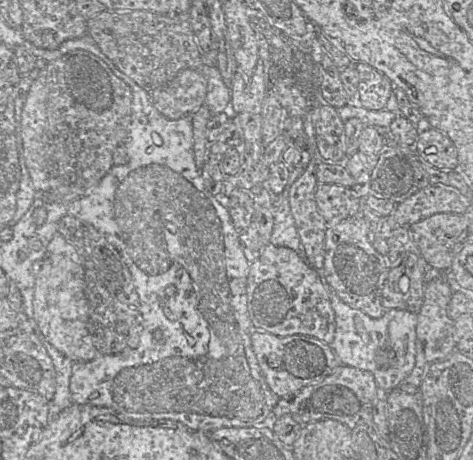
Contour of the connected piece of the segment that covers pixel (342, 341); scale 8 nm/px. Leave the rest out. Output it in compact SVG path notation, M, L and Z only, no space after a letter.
M334 291L329 292L336 326L330 346L340 364L370 372L382 393L399 388L415 365L417 314L388 309L381 318L374 319L343 302Z

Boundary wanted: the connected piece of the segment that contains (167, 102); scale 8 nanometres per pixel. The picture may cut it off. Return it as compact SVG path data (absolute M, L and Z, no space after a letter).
M198 69L180 72L165 86L151 92L156 109L166 118L177 120L191 116L205 105L207 80Z

